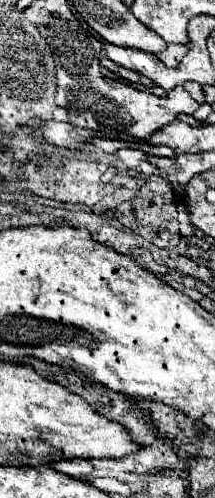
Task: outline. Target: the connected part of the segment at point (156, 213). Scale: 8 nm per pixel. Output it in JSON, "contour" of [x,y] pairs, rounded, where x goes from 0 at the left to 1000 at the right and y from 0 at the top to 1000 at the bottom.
{"contour":[[[698,351],[688,363],[633,384],[633,396],[623,400],[595,400],[577,408],[549,412],[540,420],[540,440],[614,460],[623,468],[642,468],[651,476],[688,480],[707,492],[726,496],[763,496],[763,500],[800,500],[828,492],[837,484],[837,464],[828,464],[828,420],[819,420],[819,392],[791,376],[791,367],[744,355],[744,351]]]}

